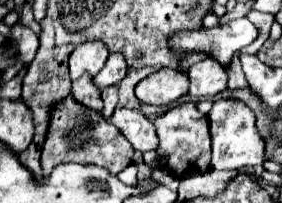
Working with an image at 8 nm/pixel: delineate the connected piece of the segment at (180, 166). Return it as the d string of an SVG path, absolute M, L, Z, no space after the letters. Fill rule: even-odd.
M182 103L156 117L154 121L156 133L160 137L158 153L166 159L166 169L176 177L192 177L202 175L210 167L210 131L208 131L208 117L196 109L196 103Z

